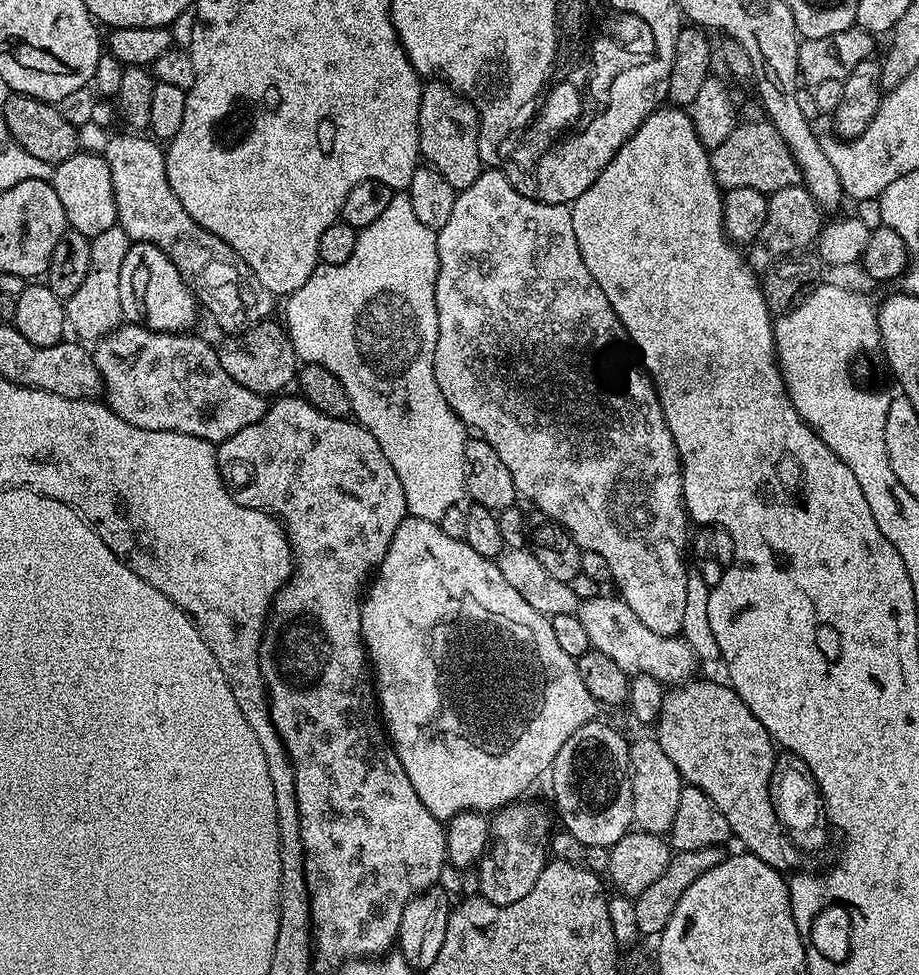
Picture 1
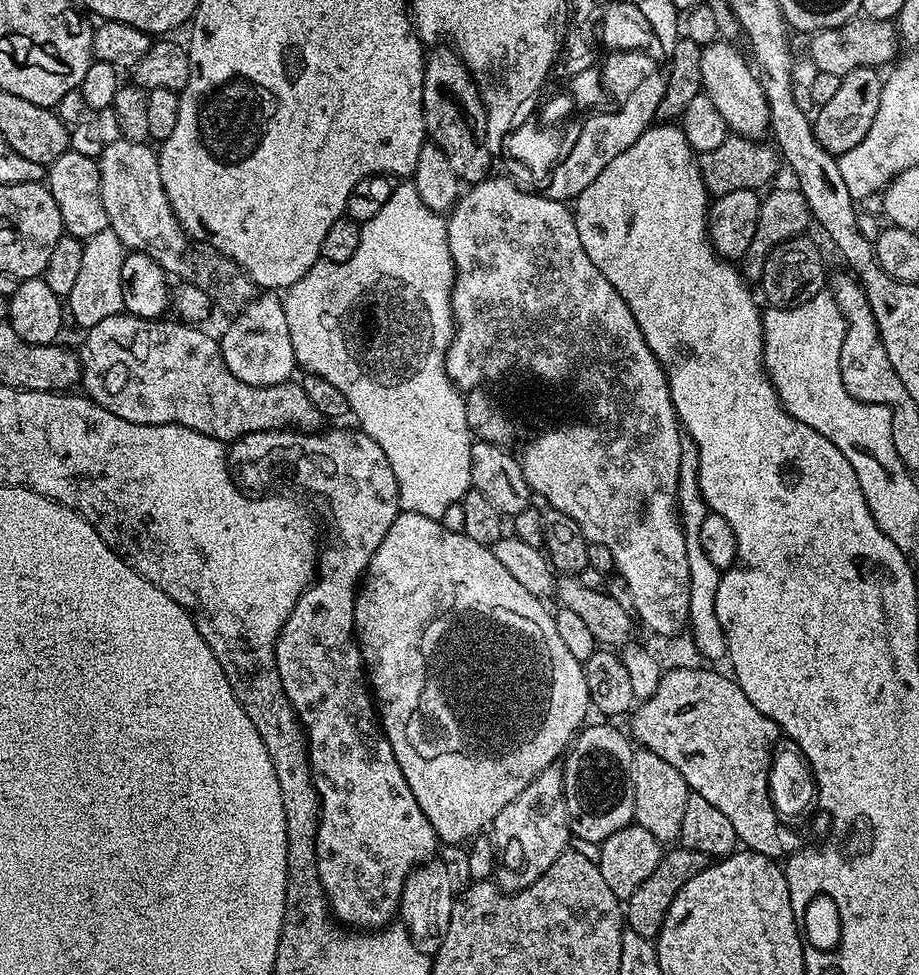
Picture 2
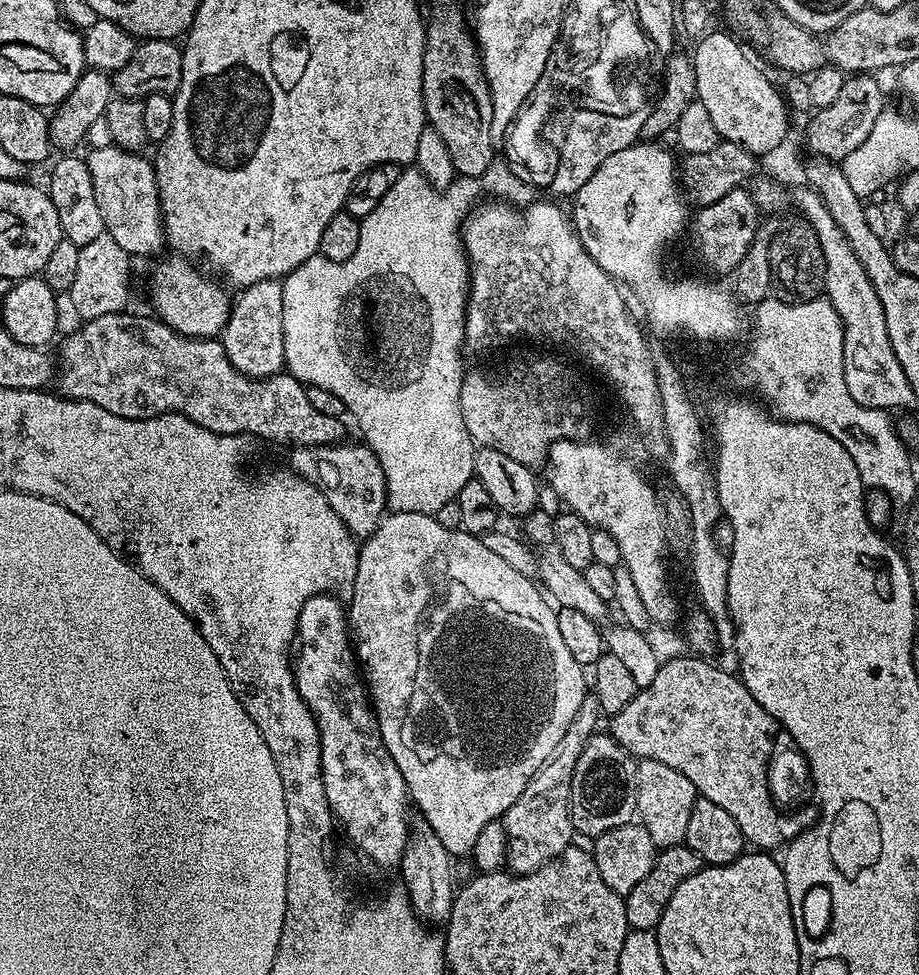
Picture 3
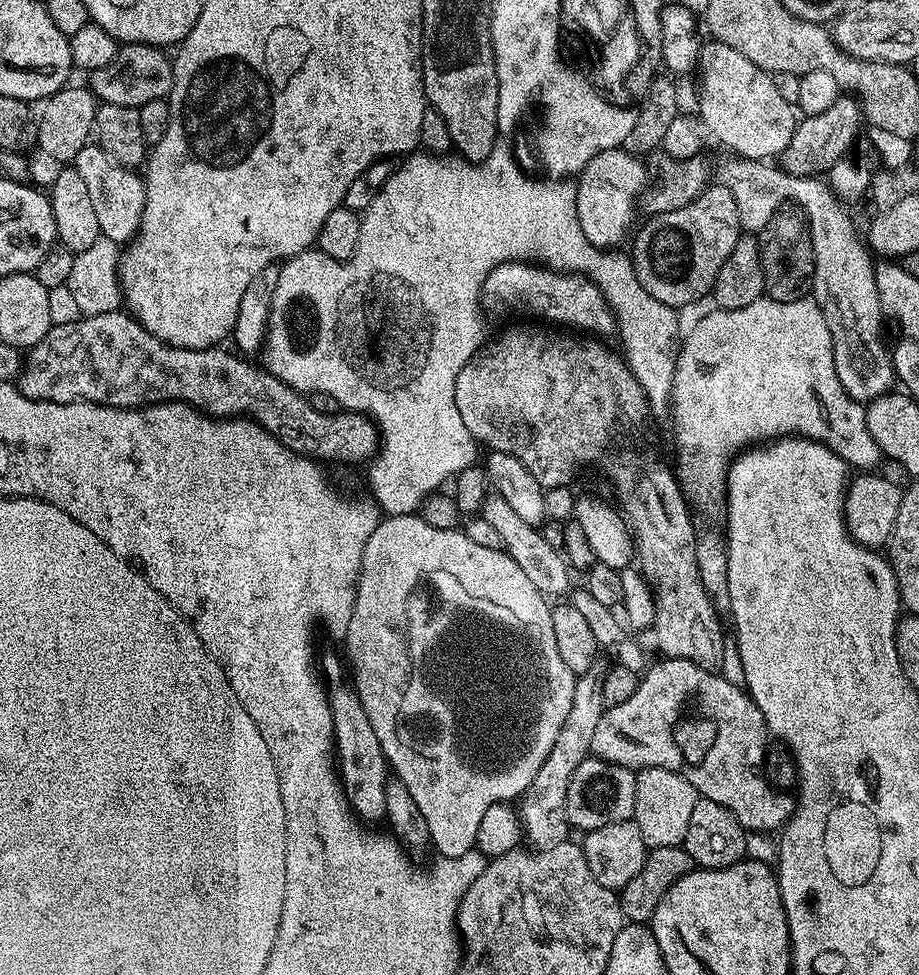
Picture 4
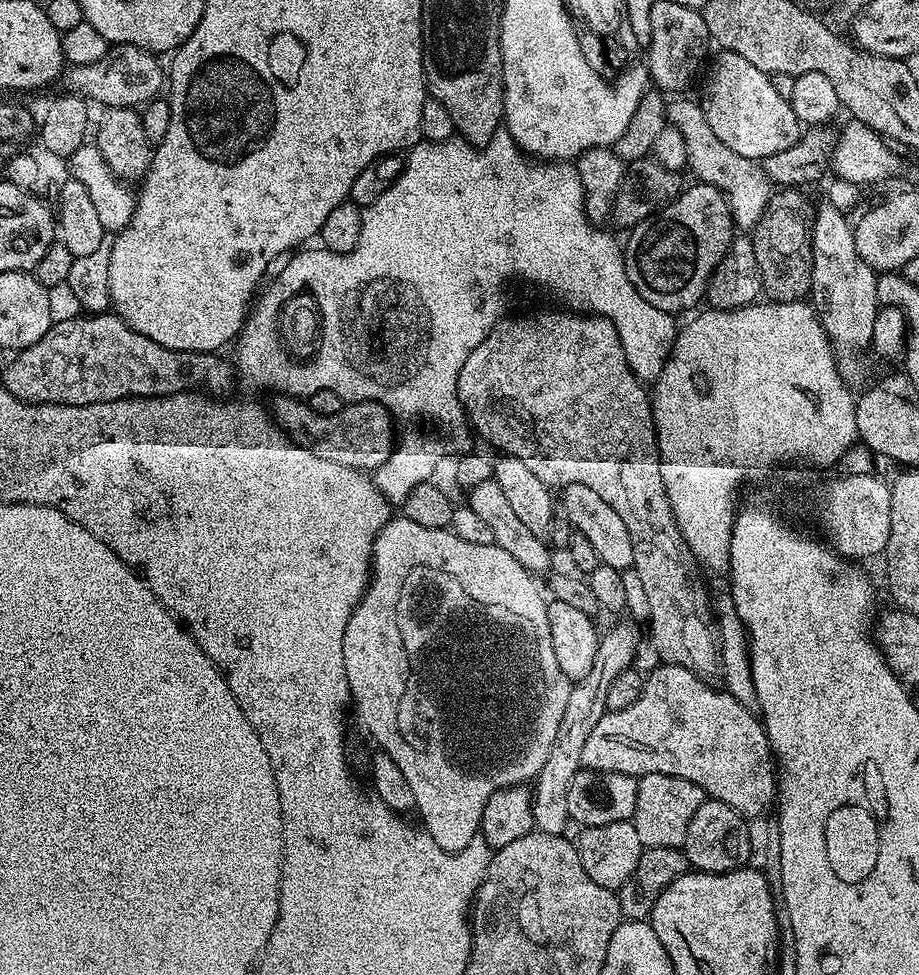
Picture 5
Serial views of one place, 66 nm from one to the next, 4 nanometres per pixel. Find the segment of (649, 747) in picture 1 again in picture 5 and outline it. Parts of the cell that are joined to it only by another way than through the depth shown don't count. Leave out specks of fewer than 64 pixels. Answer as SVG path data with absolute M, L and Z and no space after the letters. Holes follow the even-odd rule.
M646 774L636 781L636 805L632 815L634 830L638 830L638 838L644 848L680 848L686 838L686 830L690 830L690 818L694 818L698 806L704 804L704 791L694 782L677 776L666 774Z

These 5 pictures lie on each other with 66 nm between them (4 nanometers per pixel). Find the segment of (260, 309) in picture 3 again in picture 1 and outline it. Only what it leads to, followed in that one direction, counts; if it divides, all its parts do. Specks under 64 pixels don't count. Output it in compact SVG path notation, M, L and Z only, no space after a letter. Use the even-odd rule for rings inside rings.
M274 320L264 321L234 339L225 339L228 341L218 350L219 361L226 374L230 374L230 378L240 386L263 396L281 393L284 390L282 388L295 381L300 366L292 340L287 331L278 322L277 324Z

